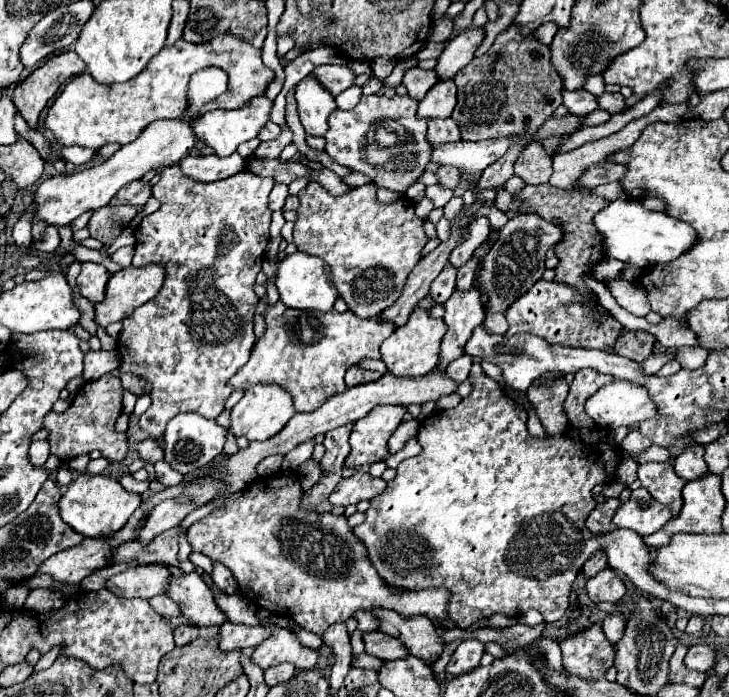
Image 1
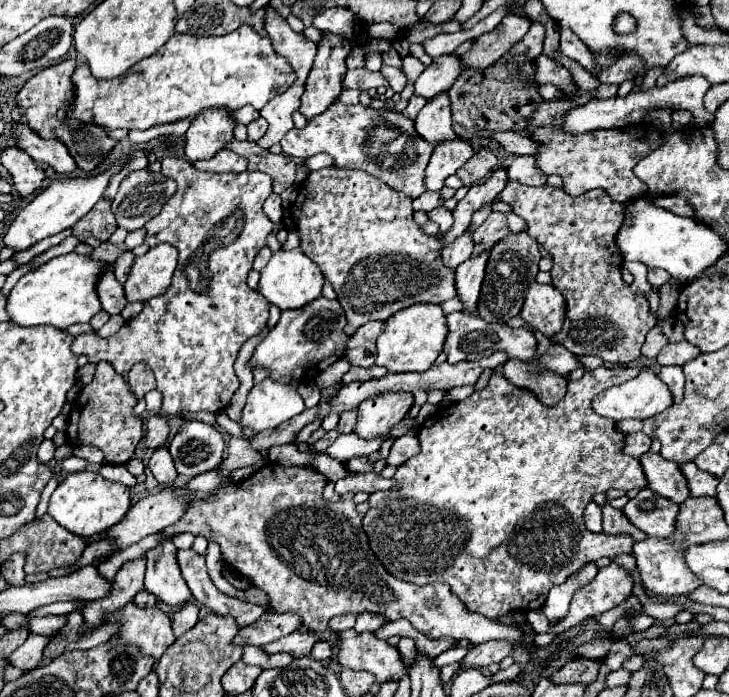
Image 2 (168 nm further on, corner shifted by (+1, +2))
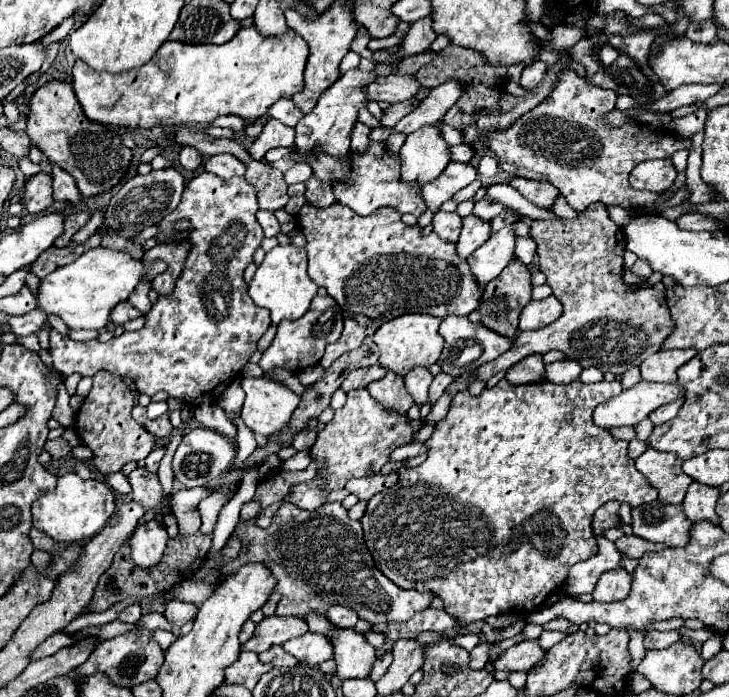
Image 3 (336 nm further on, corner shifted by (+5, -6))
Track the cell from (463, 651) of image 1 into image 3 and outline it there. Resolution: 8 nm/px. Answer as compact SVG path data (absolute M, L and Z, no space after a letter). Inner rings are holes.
M538 639L522 641L516 647L508 649L496 661L496 669L502 669L502 671L530 671L544 657L544 653L546 651L540 647Z

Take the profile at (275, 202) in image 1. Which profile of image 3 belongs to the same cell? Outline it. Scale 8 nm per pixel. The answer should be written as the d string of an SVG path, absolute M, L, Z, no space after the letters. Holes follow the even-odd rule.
M258 211L256 219L258 219L260 227L264 229L264 235L266 235L266 237L276 237L276 235L280 233L280 223L278 223L278 219L274 217L272 211Z

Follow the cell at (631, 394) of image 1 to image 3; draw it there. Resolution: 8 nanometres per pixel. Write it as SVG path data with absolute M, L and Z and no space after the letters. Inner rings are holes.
M638 381L634 387L624 389L620 395L594 409L594 425L602 429L618 425L636 425L654 409L684 397L678 383L648 383Z

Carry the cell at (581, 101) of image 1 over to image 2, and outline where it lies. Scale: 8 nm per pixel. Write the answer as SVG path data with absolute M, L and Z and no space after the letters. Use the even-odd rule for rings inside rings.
M546 55L536 57L536 81L556 85L560 91L568 95L568 99L576 97L576 87L574 87L570 71L558 65L554 59L548 59Z

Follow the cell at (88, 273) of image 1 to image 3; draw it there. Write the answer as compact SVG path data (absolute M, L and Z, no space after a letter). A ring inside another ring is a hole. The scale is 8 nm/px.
M124 301L124 303L118 303L116 307L114 307L114 315L112 315L112 323L116 323L116 325L124 325L126 321L130 321L130 319L136 319L136 317L140 317L142 313L138 311L138 309L134 309L128 301Z

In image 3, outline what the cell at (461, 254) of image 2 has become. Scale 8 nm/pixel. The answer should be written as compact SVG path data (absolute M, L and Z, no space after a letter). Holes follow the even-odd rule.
M476 215L464 217L462 233L458 239L458 255L468 257L472 251L476 251L488 237L490 237L490 221L484 221Z

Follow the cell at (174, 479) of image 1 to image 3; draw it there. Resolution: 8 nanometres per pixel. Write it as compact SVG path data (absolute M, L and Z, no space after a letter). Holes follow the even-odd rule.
M158 447L158 449L150 451L150 455L144 459L144 461L146 461L146 469L148 469L148 471L152 471L152 473L156 473L156 471L158 471L158 463L160 463L160 459L162 459L162 455L164 455L164 447Z

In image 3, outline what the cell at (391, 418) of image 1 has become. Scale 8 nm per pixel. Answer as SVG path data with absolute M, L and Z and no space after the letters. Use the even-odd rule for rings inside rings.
M392 371L384 375L384 379L378 379L376 383L368 385L370 395L382 403L384 407L390 407L398 415L406 415L406 411L412 407L414 399L404 387L404 379Z

